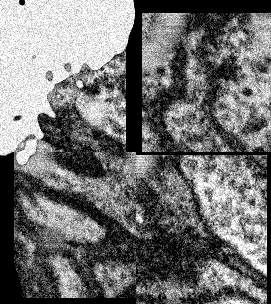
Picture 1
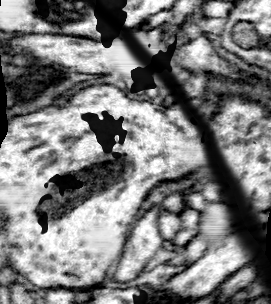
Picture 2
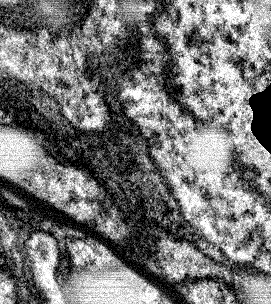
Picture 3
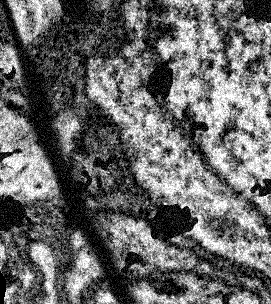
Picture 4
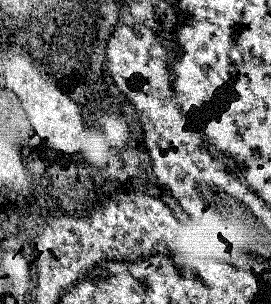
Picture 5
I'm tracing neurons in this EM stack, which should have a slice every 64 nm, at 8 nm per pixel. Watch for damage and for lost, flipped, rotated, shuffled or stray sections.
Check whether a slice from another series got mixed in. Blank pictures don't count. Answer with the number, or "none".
2

